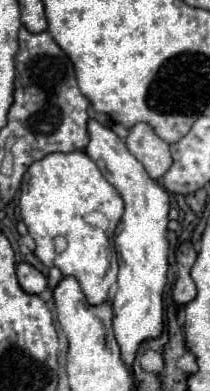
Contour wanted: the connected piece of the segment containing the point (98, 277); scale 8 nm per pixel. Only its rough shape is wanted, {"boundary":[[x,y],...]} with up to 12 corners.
{"boundary":[[81,150],[21,182],[35,256],[109,298],[119,192]]}

